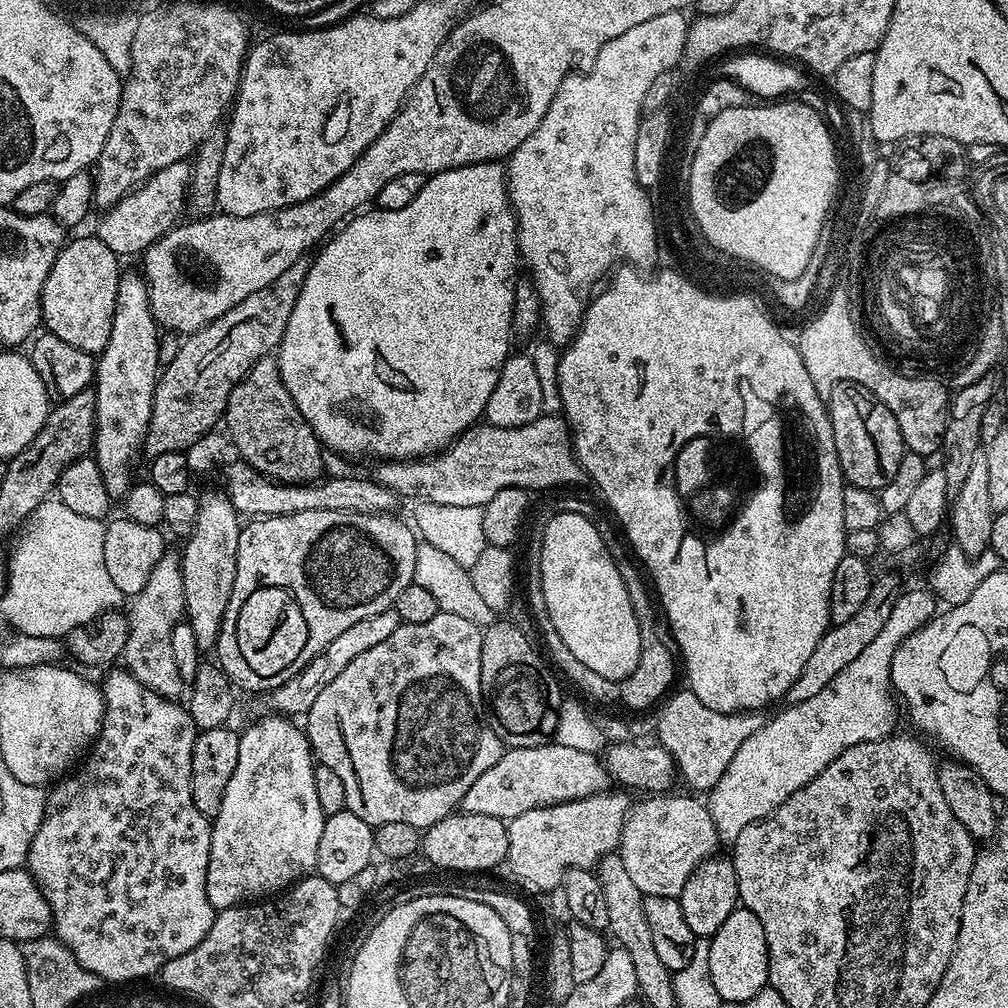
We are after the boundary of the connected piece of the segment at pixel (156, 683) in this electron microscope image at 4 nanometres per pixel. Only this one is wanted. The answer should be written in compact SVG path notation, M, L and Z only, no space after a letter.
M172 550L165 551L164 557L150 574L150 582L146 582L146 586L142 586L142 590L138 590L138 594L131 597L129 604L132 605L126 608L128 637L122 657L123 667L134 678L138 678L142 686L154 690L160 696L179 697L179 692L185 691L186 683L174 660L171 634L174 626L185 619L180 556L172 553Z

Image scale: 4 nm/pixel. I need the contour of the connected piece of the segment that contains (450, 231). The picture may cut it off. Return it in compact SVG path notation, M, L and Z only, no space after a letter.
M500 162L471 164L432 173L425 179L422 194L418 194L406 210L364 210L353 215L311 257L298 302L294 302L294 310L290 310L290 322L286 322L286 334L282 334L275 357L292 401L314 430L321 445L329 453L341 452L344 456L377 456L375 459L380 462L411 460L443 452L467 428L473 427L483 417L486 402L490 402L490 394L494 394L494 386L498 386L500 371L510 355L508 343L512 344L514 340L511 318L515 282L518 279L516 264L518 268L516 213L512 210L512 199L508 197L506 168Z

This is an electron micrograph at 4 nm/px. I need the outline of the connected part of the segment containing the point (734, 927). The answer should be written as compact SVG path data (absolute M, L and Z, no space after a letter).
M738 906L718 926L718 930L709 939L709 972L710 979L725 1005L735 1006L738 1002L746 1002L754 998L768 983L768 947L766 946L766 930L762 930L762 922L758 922L758 914L749 908Z

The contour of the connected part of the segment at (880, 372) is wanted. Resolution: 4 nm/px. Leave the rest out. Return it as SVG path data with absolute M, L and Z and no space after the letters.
M833 287L830 295L823 302L828 305L828 312L820 308L819 310L824 313L824 316L816 312L811 317L812 321L801 330L800 340L798 339L802 362L806 362L806 370L810 373L810 382L814 382L814 386L822 394L827 393L833 385L839 384L841 381L853 381L858 386L866 386L866 390L870 390L870 394L874 394L874 398L878 398L878 402L882 402L882 406L886 406L886 410L890 410L890 414L894 414L894 418L898 422L898 430L902 430L902 438L907 451L925 458L931 458L935 452L937 455L941 451L946 434L949 389L939 379L933 378L931 375L928 375L929 377L907 376L906 373L891 368L886 361L879 360L872 353L871 346L864 341L864 336L860 333L859 326L856 325L854 308L844 308L844 292L839 292L837 288Z

